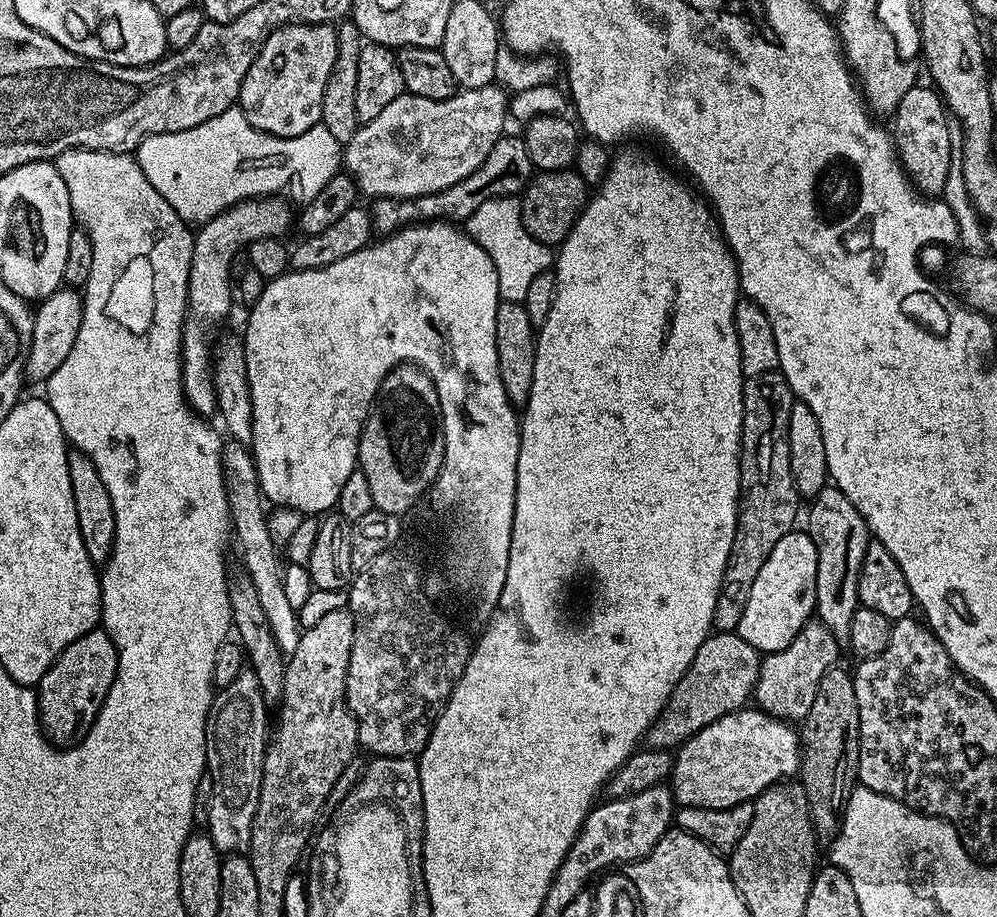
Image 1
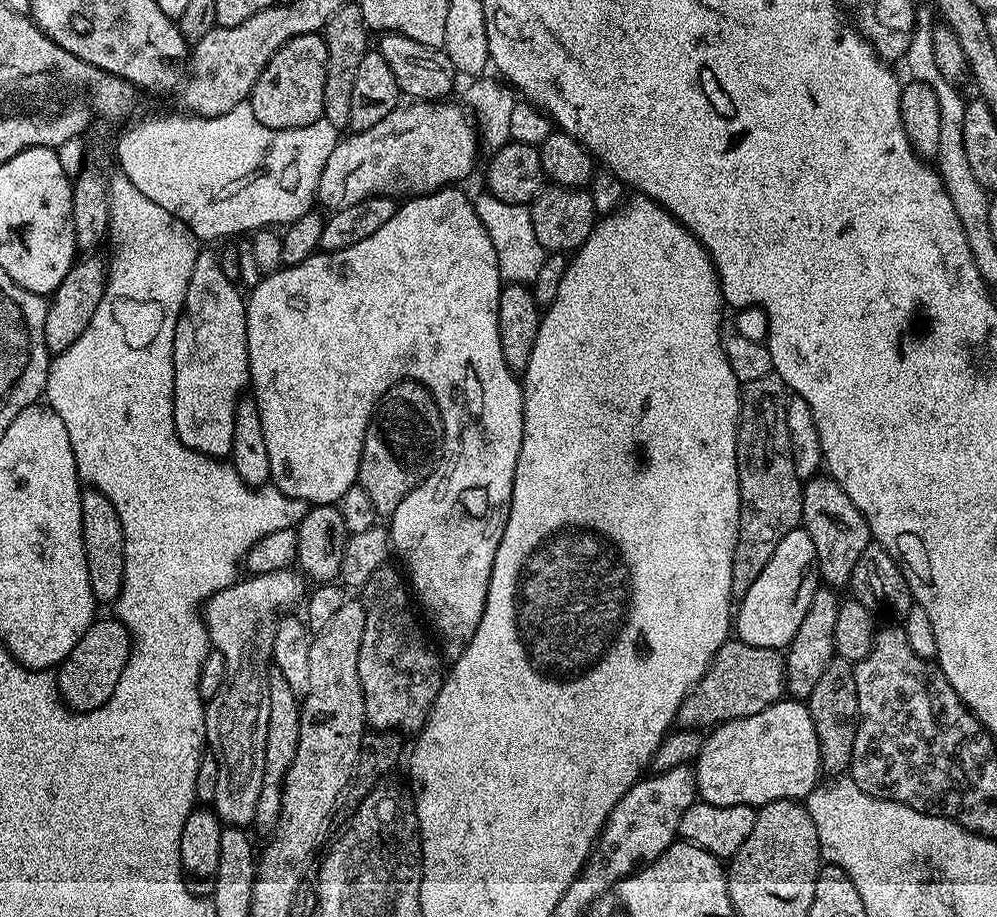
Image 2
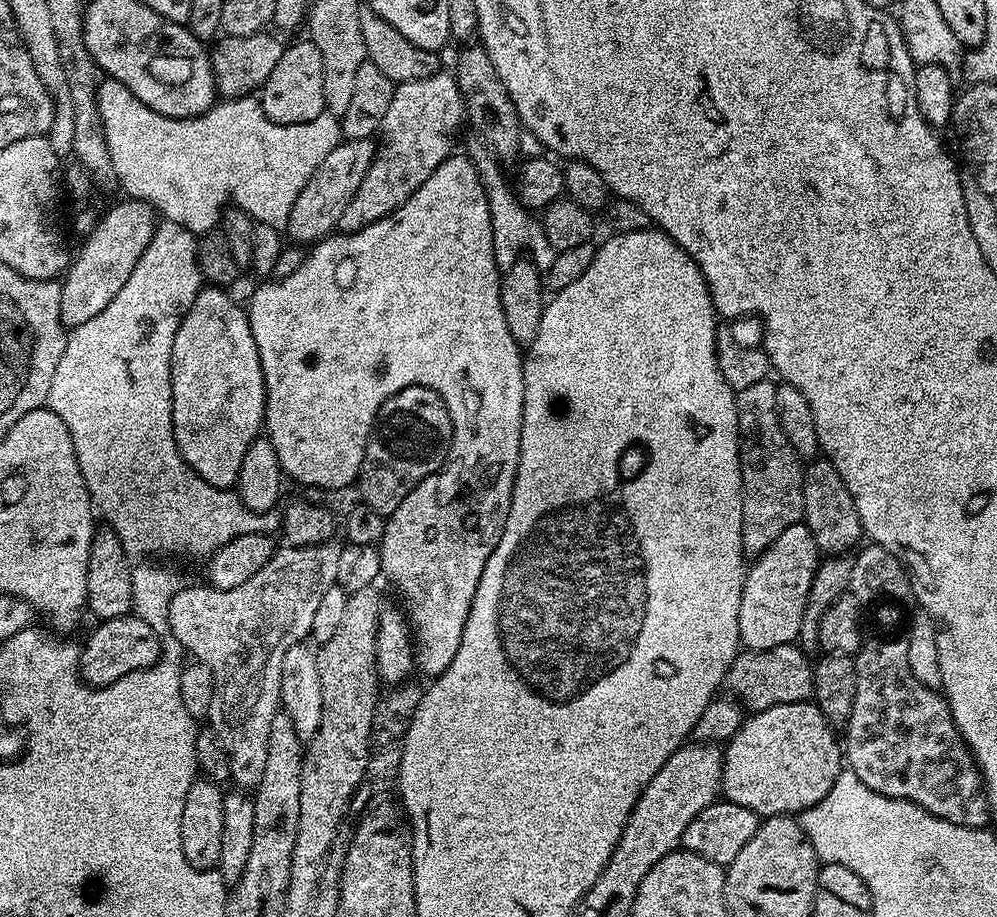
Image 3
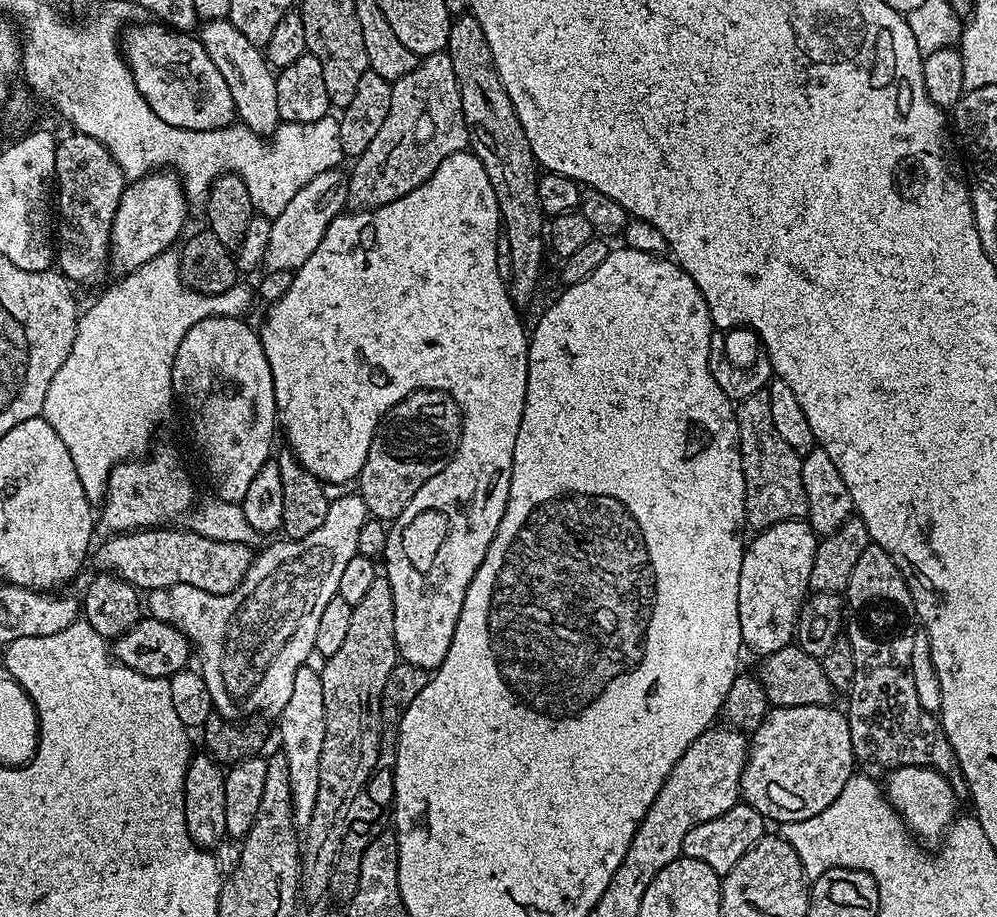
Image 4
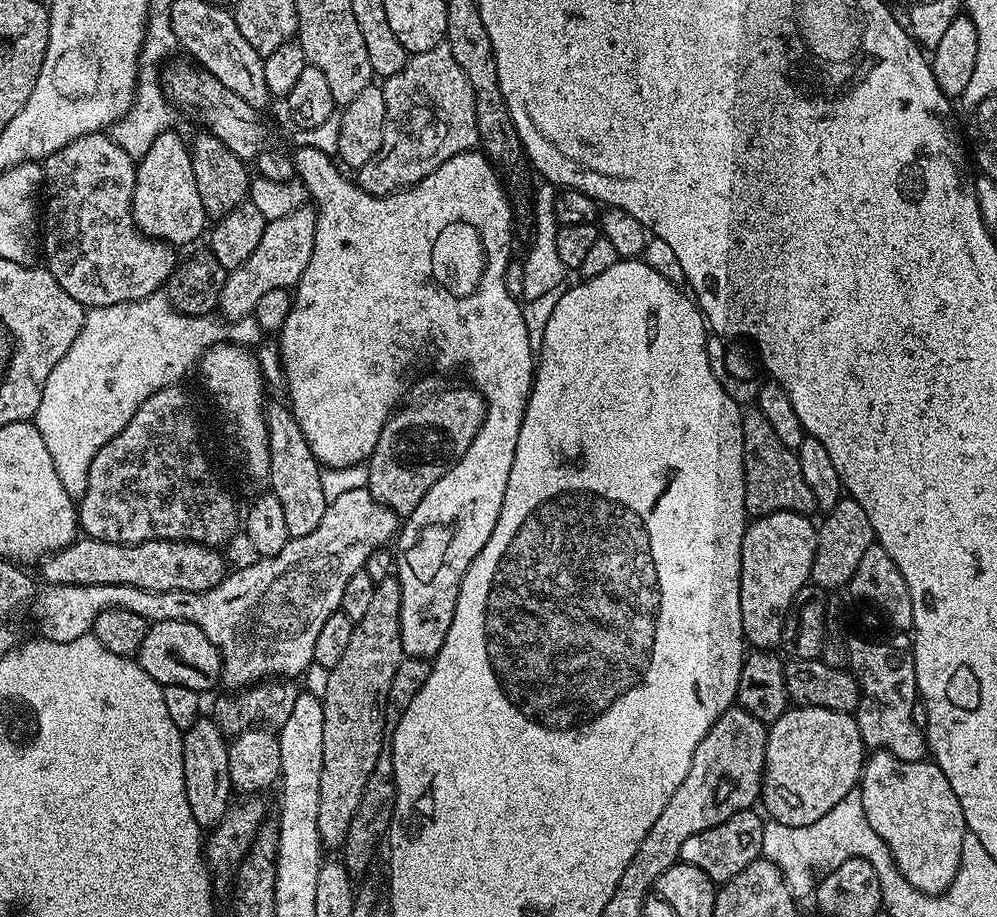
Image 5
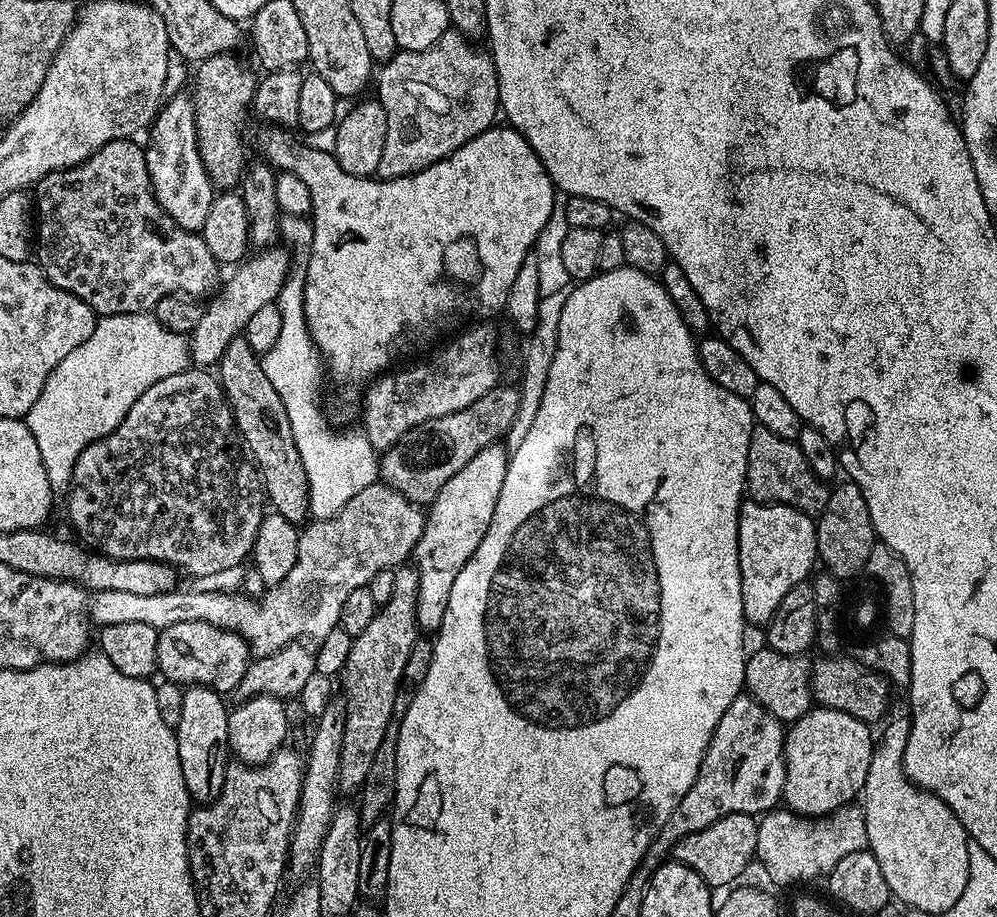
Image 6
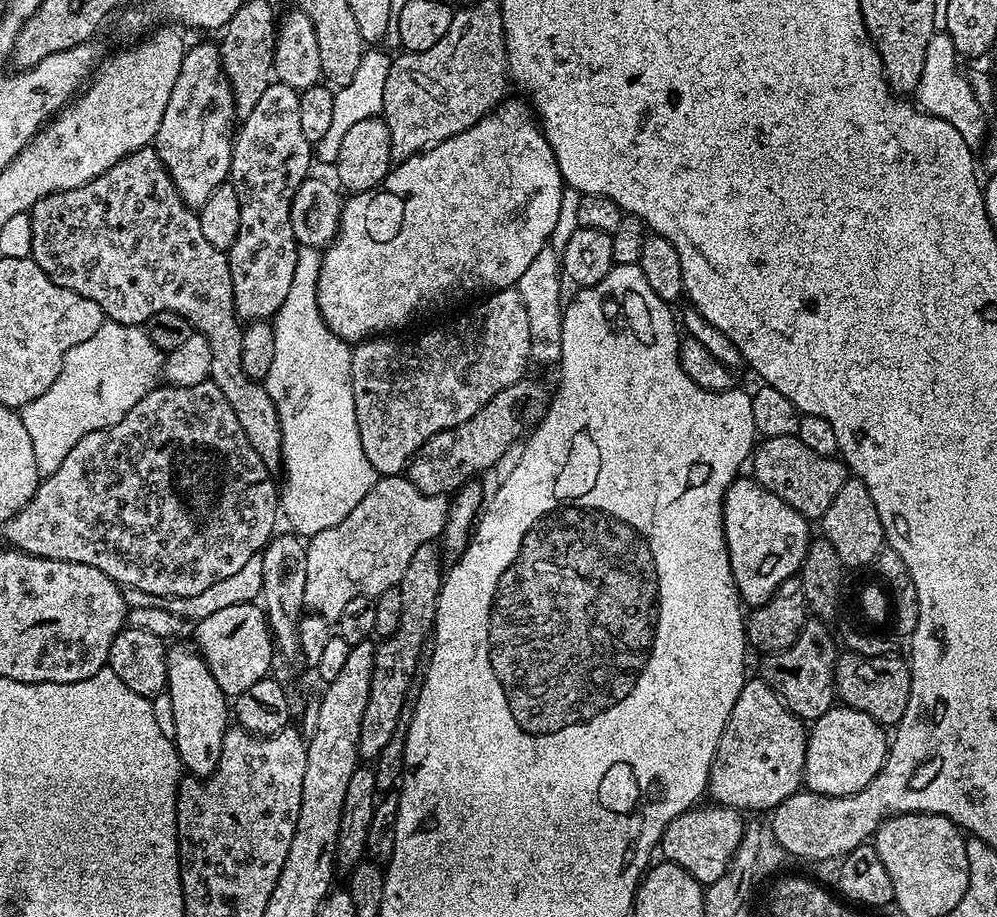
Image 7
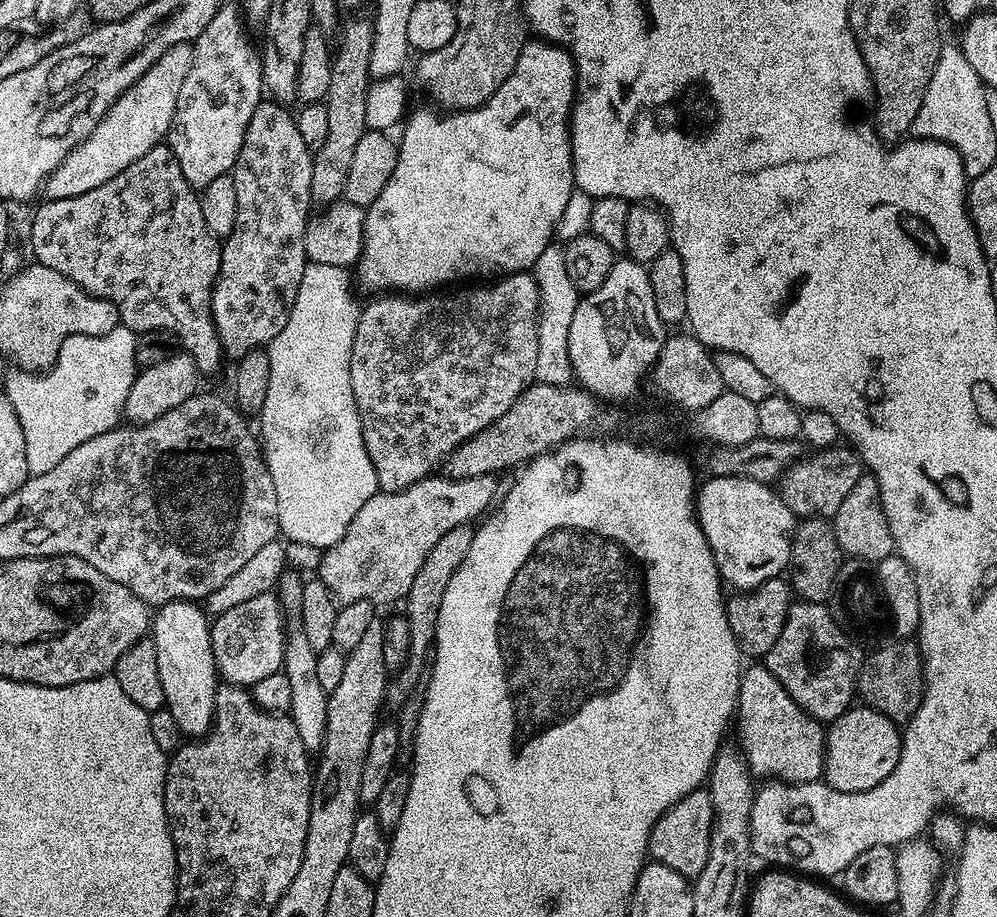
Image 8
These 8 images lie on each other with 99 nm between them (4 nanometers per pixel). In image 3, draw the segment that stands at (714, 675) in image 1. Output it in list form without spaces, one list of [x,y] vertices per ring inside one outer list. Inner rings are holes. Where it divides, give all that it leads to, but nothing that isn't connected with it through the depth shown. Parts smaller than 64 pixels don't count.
[[[795,643],[757,652],[741,650],[736,653],[723,687],[739,700],[749,713],[770,710],[770,706],[779,704],[803,704],[812,696],[813,667],[809,653]]]

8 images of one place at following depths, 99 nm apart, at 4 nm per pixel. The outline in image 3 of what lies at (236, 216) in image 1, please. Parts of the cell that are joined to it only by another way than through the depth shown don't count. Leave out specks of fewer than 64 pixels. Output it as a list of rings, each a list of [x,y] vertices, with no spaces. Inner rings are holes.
[[[220,286],[201,287],[200,293],[188,307],[178,330],[176,340],[176,412],[172,427],[184,424],[184,412],[264,412],[264,379],[258,346],[250,330],[247,311],[227,296]]]

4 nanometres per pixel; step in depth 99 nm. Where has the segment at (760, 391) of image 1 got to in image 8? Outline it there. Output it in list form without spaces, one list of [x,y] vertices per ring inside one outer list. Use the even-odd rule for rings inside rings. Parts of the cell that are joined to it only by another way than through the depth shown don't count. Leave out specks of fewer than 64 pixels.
[[[851,446],[822,448],[811,454],[801,455],[778,481],[778,491],[782,502],[797,518],[831,518],[838,506],[846,499],[846,494],[854,490],[858,478],[865,475],[866,469],[860,463],[859,454]]]

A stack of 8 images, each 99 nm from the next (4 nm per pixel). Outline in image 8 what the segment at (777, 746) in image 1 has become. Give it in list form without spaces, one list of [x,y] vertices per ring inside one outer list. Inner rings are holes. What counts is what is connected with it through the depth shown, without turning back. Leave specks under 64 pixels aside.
[[[867,706],[849,708],[827,725],[823,783],[843,792],[865,792],[878,786],[898,766],[901,735],[901,729],[886,714]]]

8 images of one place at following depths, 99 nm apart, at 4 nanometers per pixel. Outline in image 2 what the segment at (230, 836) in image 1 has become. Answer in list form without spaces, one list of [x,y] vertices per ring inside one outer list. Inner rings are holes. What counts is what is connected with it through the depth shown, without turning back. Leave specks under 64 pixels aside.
[[[292,568],[263,572],[260,576],[249,575],[247,579],[237,579],[236,583],[226,590],[214,594],[202,609],[202,619],[208,628],[208,643],[222,654],[226,662],[226,678],[222,690],[218,690],[218,694],[214,694],[214,698],[207,701],[204,709],[206,748],[216,757],[218,766],[214,811],[225,825],[234,828],[244,828],[255,821],[258,794],[262,794],[262,774],[266,762],[266,722],[270,722],[268,673],[278,617],[281,615],[279,612],[290,607],[300,595],[301,599],[306,592],[305,577]]]

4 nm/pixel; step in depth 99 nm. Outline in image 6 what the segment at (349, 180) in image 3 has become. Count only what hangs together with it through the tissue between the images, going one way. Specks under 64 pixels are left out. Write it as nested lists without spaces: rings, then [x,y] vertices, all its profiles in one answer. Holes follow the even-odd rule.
[[[268,246],[255,256],[249,255],[235,269],[236,272],[215,293],[209,304],[206,304],[202,319],[190,334],[190,360],[196,366],[212,366],[222,358],[226,346],[237,339],[245,331],[247,322],[262,306],[276,303],[282,286],[288,280],[290,271],[290,255],[287,247]],[[221,291],[221,292],[220,292]],[[220,292],[220,293],[219,293]],[[212,364],[212,365],[208,365]]]

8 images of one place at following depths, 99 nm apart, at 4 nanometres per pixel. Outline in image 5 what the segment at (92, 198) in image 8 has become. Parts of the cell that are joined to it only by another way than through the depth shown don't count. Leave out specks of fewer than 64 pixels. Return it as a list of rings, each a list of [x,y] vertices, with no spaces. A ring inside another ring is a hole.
[[[104,132],[74,138],[42,162],[42,260],[44,256],[58,286],[85,309],[155,296],[178,263],[173,245],[136,230],[132,213],[136,166],[133,156]],[[269,403],[264,409],[264,426],[266,429],[266,446],[270,450],[270,470],[266,473],[270,492],[277,496],[282,506],[283,518],[290,537],[311,534],[318,530],[322,514],[326,514],[329,501],[322,494],[322,465],[314,458],[291,407],[287,403]]]

